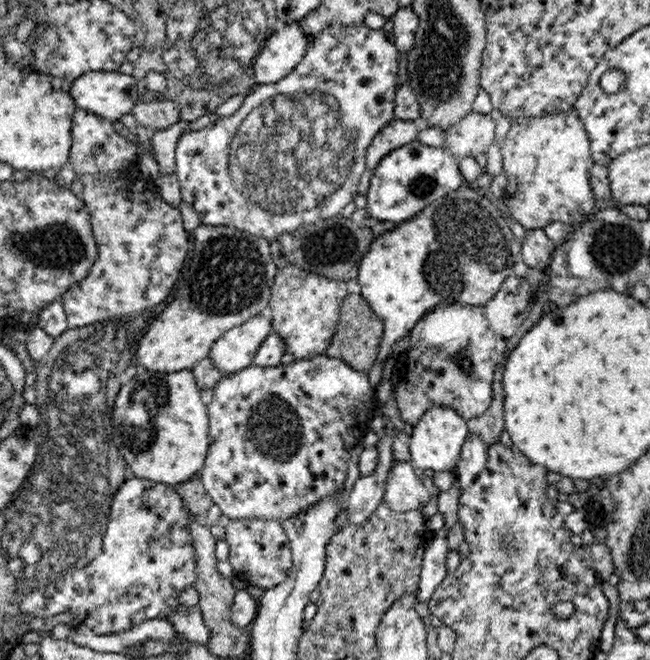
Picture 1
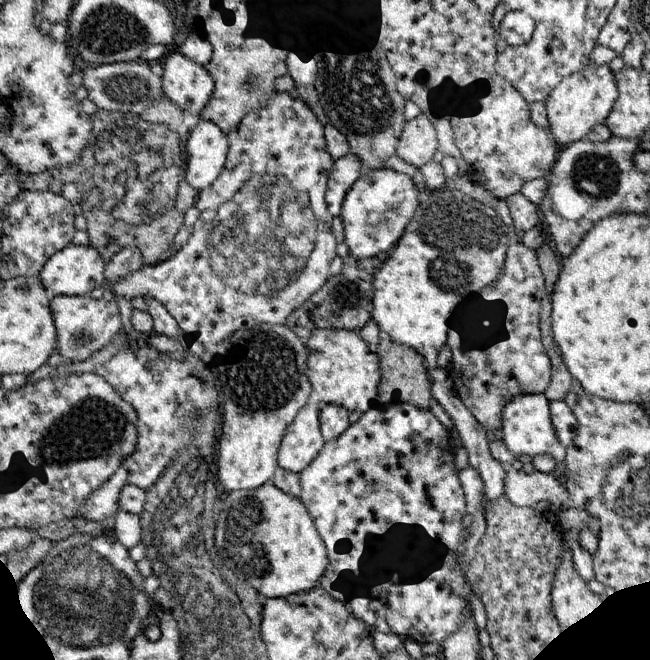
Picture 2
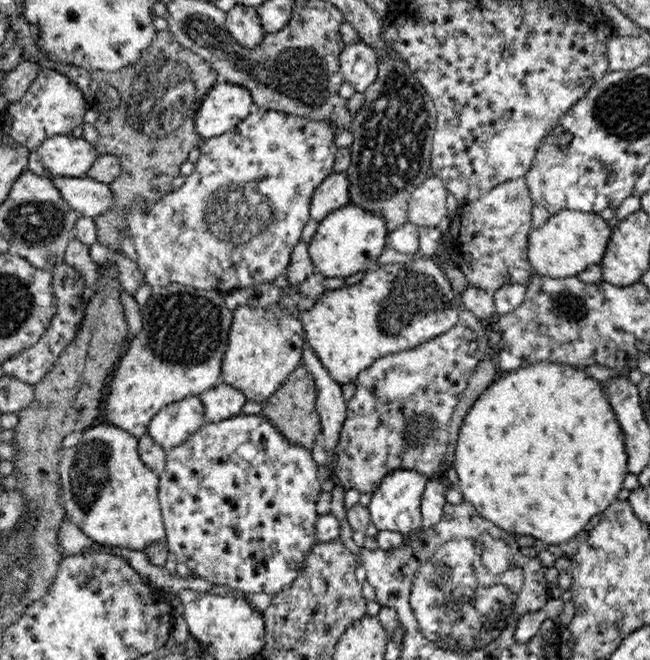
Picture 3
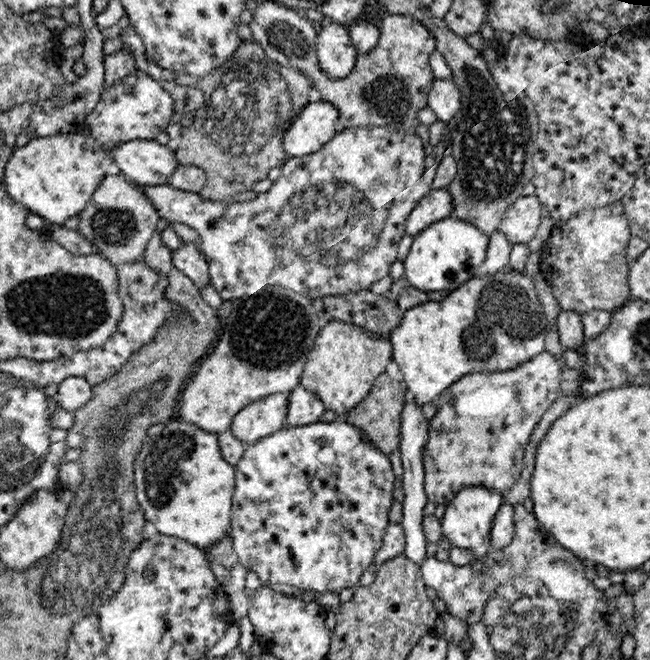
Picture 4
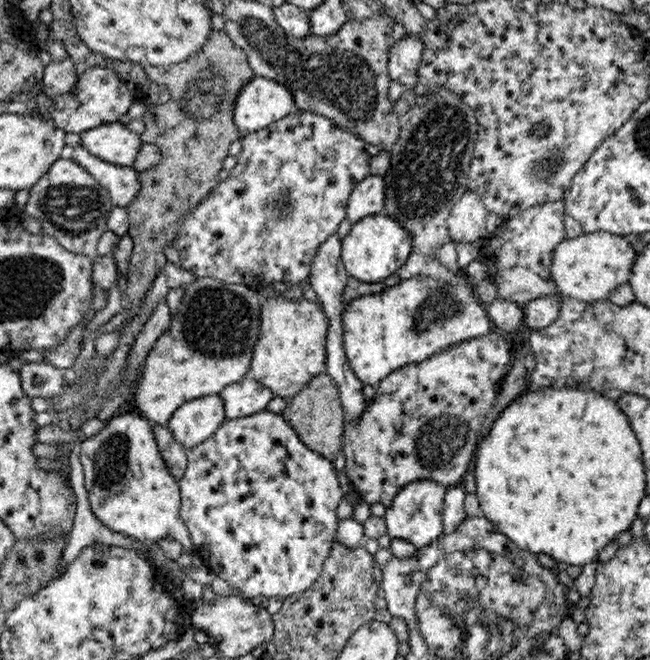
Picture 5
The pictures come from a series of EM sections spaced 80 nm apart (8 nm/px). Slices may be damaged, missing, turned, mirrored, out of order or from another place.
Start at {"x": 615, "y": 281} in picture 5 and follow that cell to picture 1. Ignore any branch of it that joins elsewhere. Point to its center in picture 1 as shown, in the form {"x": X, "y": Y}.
{"x": 647, "y": 174}

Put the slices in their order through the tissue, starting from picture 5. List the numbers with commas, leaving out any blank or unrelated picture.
5, 3, 4, 2, 1

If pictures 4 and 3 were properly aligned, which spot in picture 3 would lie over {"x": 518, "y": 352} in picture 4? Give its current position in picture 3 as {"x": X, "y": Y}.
{"x": 433, "y": 331}

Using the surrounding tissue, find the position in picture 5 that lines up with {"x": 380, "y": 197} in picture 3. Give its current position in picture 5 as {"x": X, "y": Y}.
{"x": 419, "y": 204}

